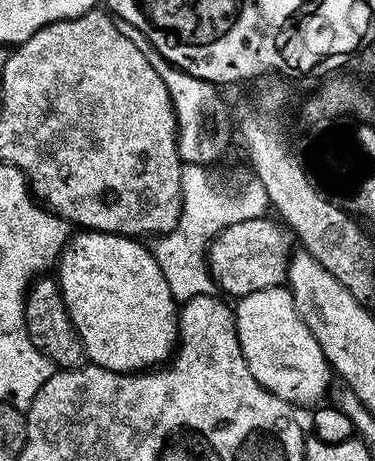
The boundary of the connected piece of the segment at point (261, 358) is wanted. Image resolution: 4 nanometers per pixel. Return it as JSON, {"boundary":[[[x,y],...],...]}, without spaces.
{"boundary":[[[285,285],[264,288],[237,299],[233,312],[244,360],[264,389],[298,408],[325,399],[322,397],[326,394],[326,374],[331,373],[330,364],[316,336],[296,312],[294,298]]]}

